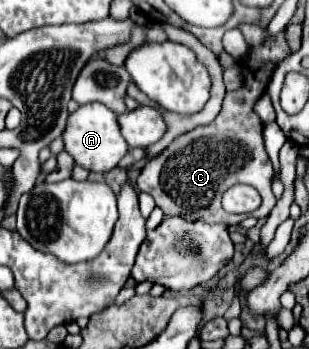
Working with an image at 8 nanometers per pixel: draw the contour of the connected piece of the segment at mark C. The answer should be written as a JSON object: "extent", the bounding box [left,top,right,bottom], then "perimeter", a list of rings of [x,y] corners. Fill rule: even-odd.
{"extent":[137,24,289,226],"perimeter":[[[249,24],[239,26],[239,30],[251,46],[249,56],[243,60],[245,86],[227,92],[223,108],[211,124],[179,136],[167,146],[167,150],[151,158],[137,178],[137,188],[155,198],[155,204],[163,210],[165,218],[181,216],[187,218],[187,222],[227,222],[227,226],[235,226],[245,220],[245,216],[227,214],[221,208],[223,192],[235,184],[249,184],[261,194],[261,206],[255,210],[255,218],[267,218],[275,206],[269,186],[269,156],[261,134],[263,124],[253,112],[253,104],[265,92],[277,62],[289,54],[289,46],[285,42],[285,32],[269,36],[265,28]]]}

